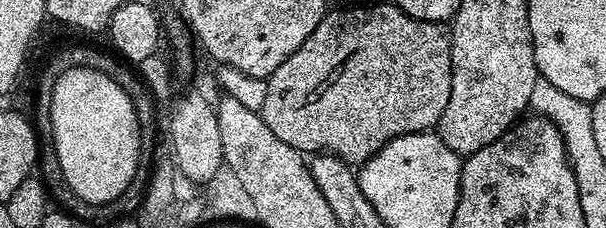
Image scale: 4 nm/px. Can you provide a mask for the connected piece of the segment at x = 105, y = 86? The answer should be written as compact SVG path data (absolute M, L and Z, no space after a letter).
M71 67L59 74L51 87L51 141L57 163L61 163L61 171L65 175L67 186L90 204L109 204L117 199L129 187L134 172L137 171L139 151L139 124L133 103L129 95L109 75L96 69Z

